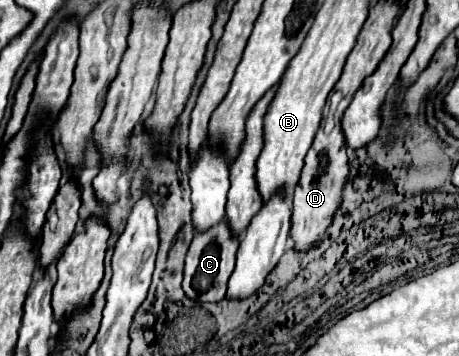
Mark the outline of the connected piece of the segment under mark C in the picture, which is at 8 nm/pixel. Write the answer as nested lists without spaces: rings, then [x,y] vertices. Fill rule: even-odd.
[[[226,218],[224,222],[218,222],[218,226],[212,226],[210,230],[204,230],[202,234],[196,234],[190,250],[186,254],[186,268],[184,268],[184,280],[182,288],[188,298],[196,302],[218,302],[226,296],[226,284],[234,270],[236,250],[240,240],[226,230]]]

